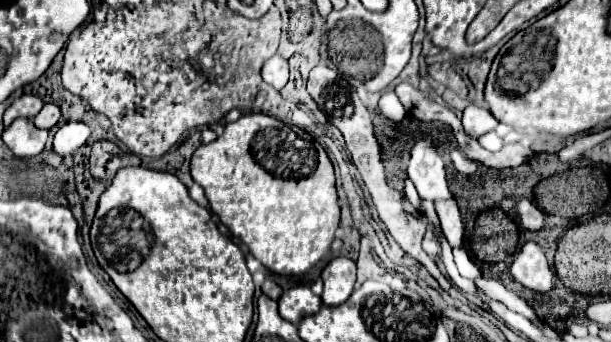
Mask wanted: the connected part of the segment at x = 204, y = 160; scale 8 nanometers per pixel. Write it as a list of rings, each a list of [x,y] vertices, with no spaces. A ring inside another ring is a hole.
[[[247,113],[235,123],[227,123],[223,135],[213,143],[195,149],[191,157],[191,177],[205,189],[205,197],[209,199],[213,213],[219,215],[221,223],[227,225],[233,235],[237,235],[249,247],[253,257],[257,257],[269,271],[279,275],[301,275],[311,269],[325,253],[329,253],[339,227],[335,173],[325,149],[297,125],[281,123],[279,119],[263,113]],[[305,149],[311,149],[315,157],[315,165],[307,177],[297,175],[285,179],[267,171],[265,155],[305,155]]]

